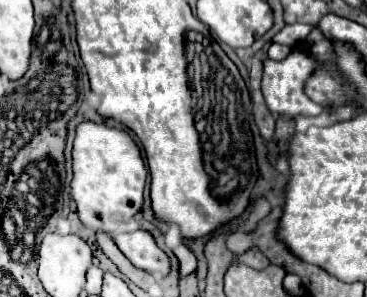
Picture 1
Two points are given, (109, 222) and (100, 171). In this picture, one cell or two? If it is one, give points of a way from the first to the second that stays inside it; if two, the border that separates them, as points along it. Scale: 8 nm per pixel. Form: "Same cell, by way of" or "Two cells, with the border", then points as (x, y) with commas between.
Same cell, by way of (108, 204)

